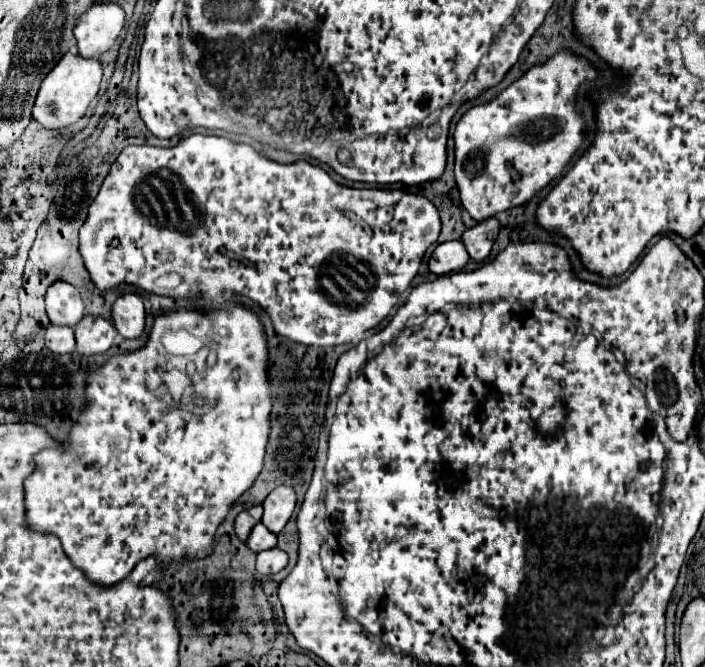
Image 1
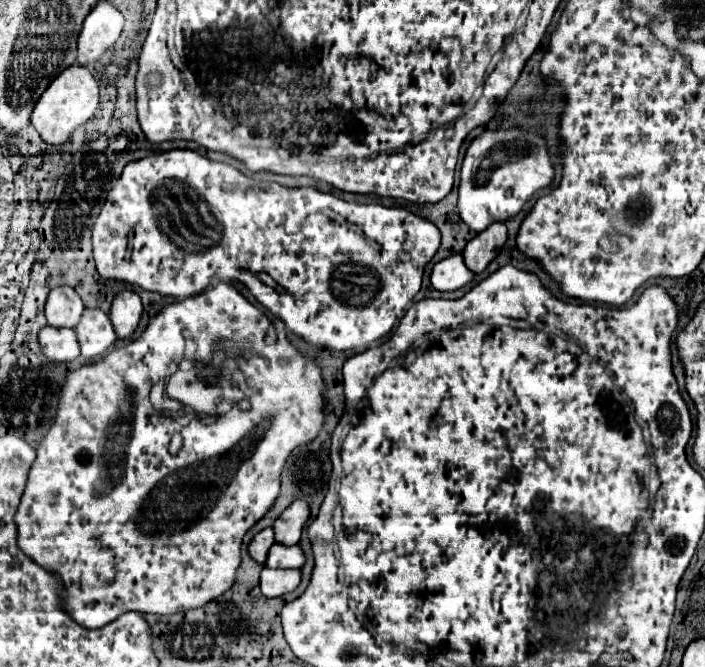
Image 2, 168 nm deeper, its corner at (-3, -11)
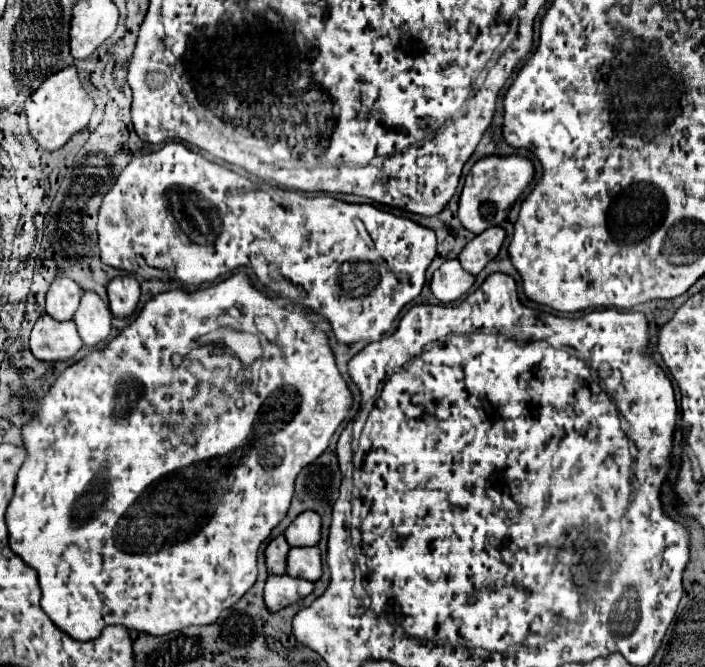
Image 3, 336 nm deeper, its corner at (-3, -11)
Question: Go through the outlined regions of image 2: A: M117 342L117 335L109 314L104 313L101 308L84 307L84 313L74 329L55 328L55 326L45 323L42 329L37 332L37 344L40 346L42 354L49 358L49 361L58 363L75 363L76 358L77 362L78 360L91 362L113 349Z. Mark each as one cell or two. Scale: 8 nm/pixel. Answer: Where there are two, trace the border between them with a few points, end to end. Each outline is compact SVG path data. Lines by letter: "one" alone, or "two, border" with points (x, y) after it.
A: two, border (72, 329), (76, 334), (80, 359)

